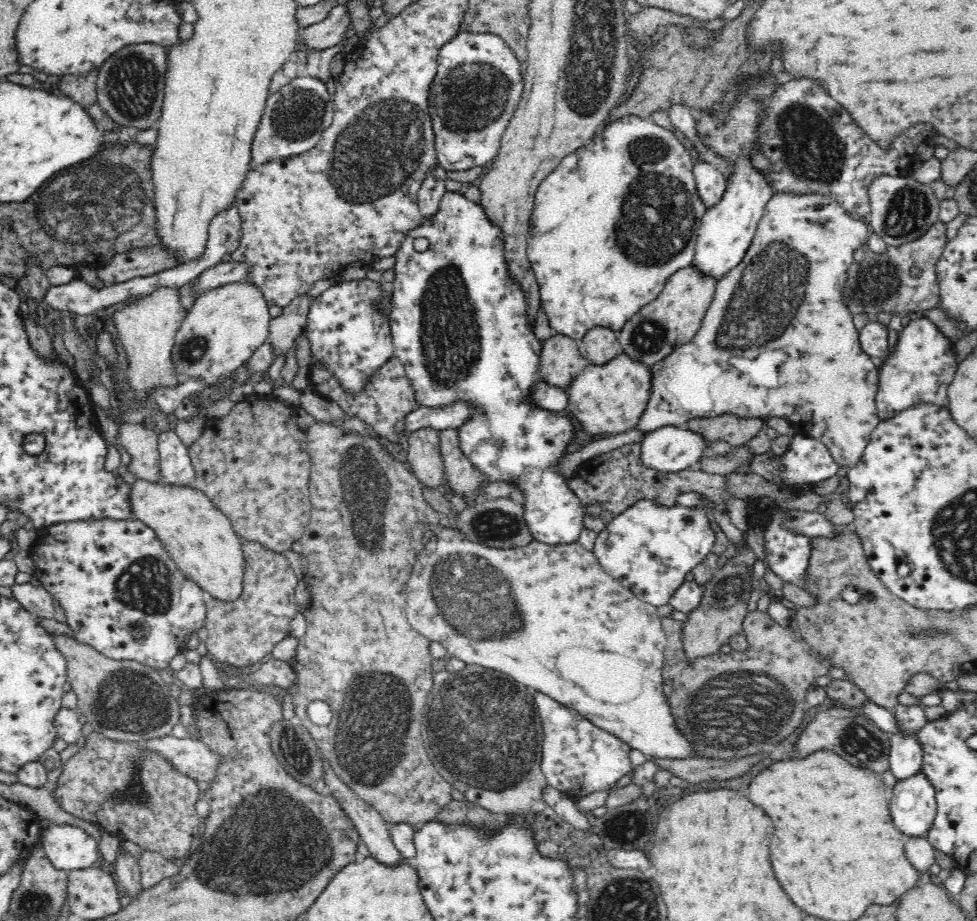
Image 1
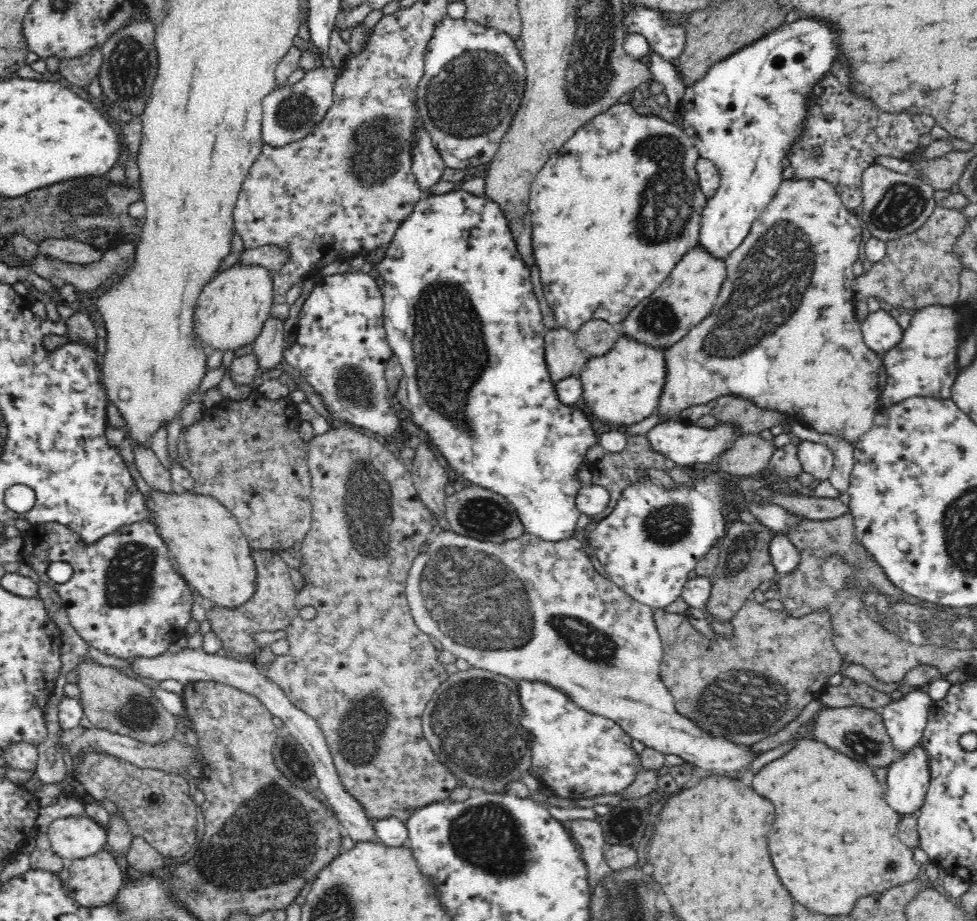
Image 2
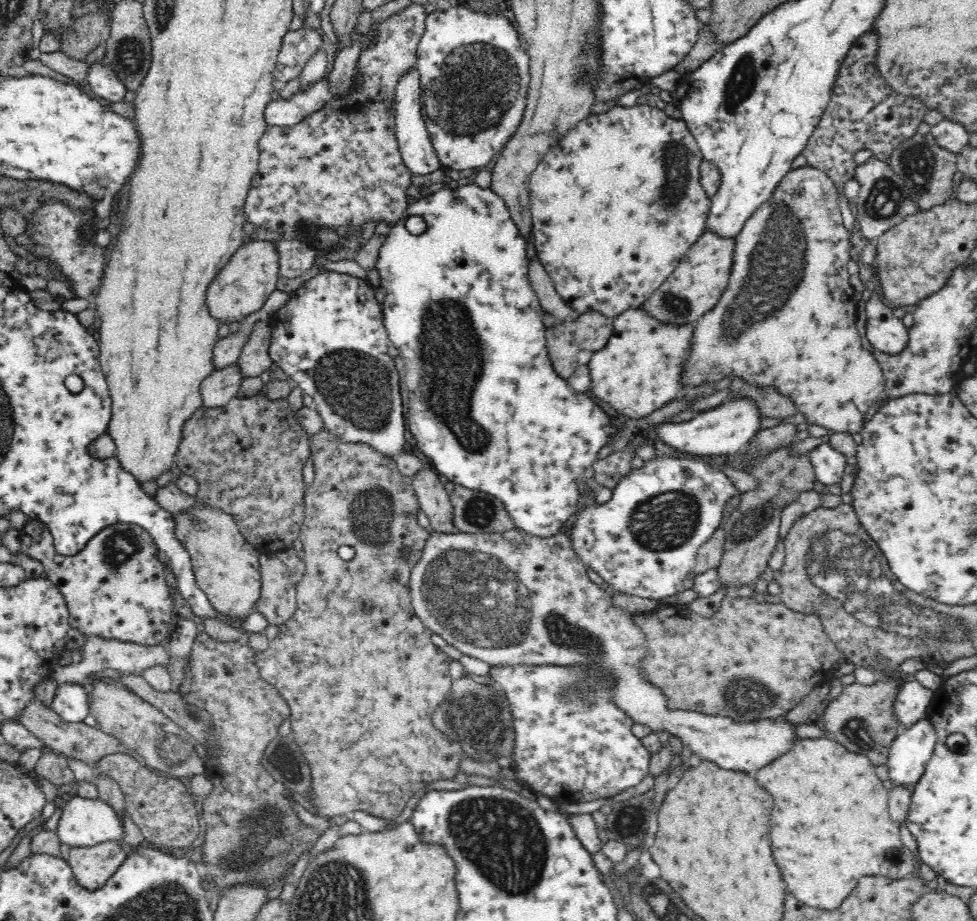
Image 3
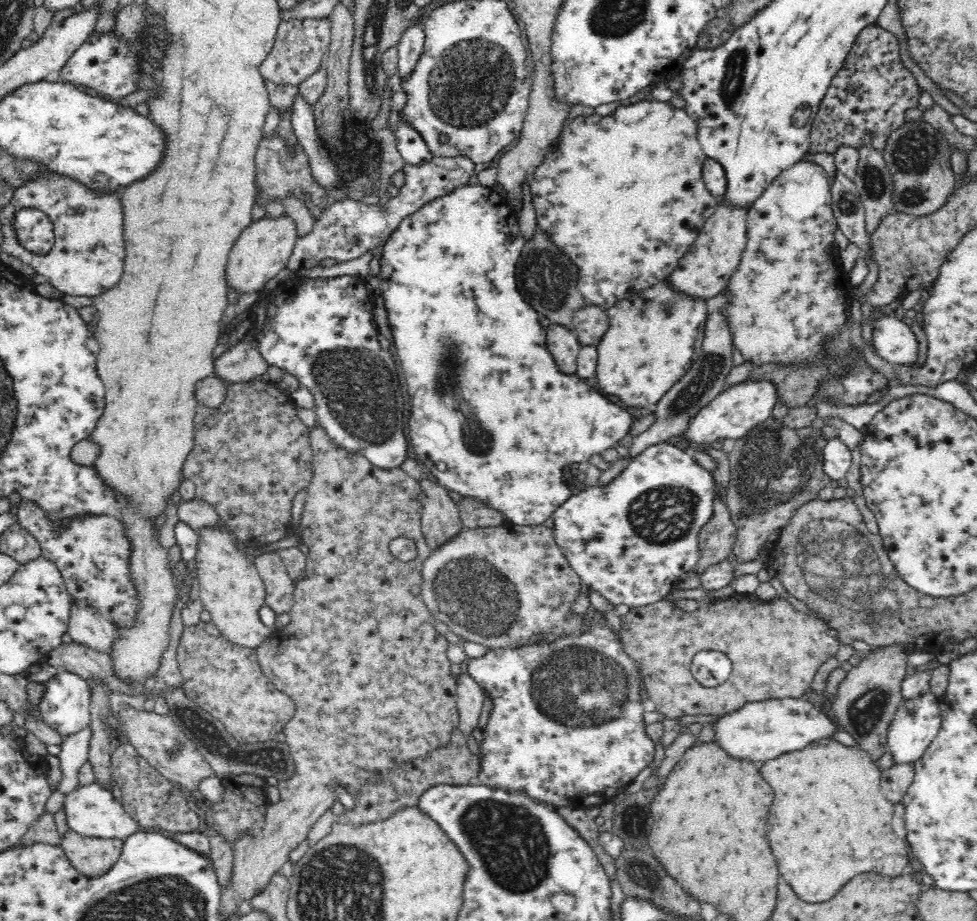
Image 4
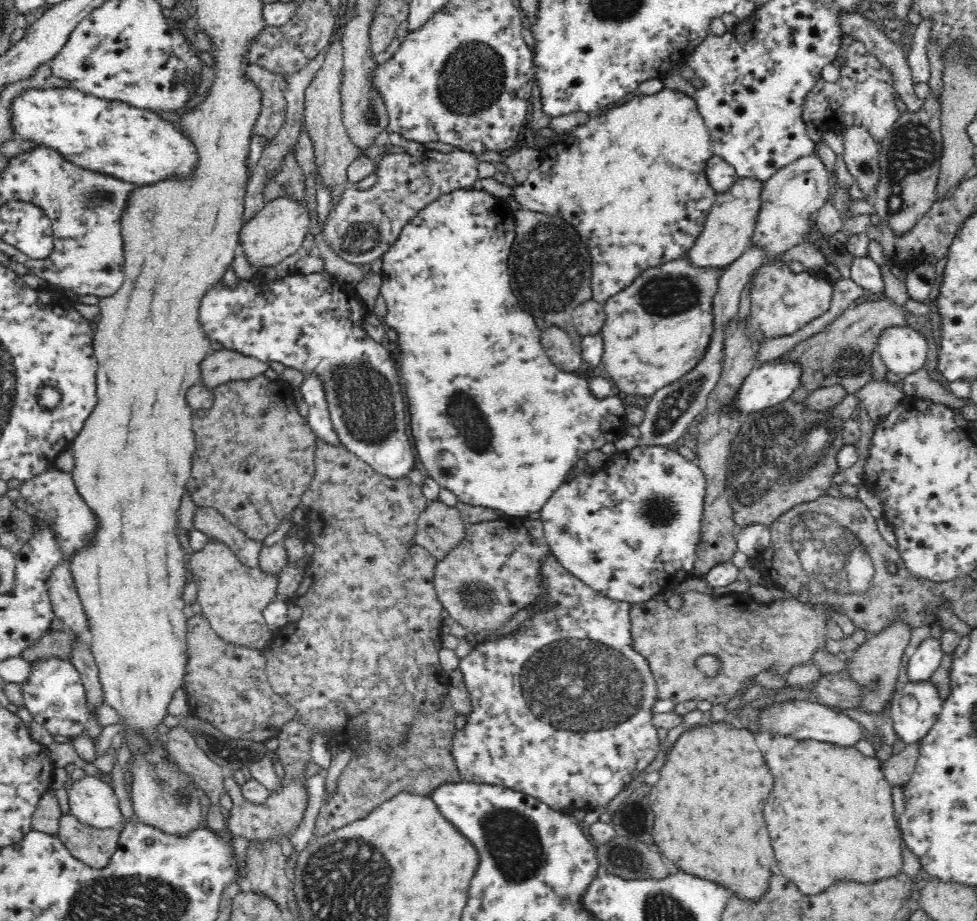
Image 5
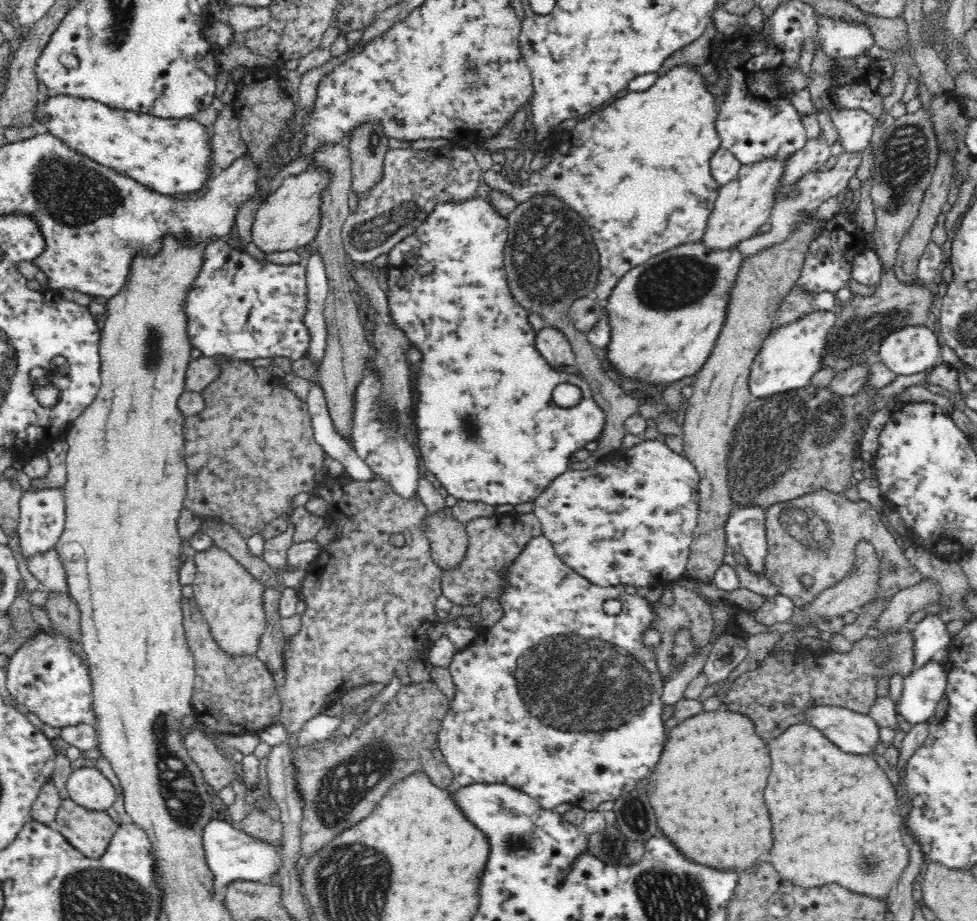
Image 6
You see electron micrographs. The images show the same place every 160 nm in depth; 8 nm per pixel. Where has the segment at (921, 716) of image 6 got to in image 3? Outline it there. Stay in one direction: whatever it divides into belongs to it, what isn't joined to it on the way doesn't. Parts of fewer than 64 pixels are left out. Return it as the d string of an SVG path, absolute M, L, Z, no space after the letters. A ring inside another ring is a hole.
M924 715L910 726L903 726L887 750L887 767L891 785L913 784L923 773L934 752L938 737L933 720Z

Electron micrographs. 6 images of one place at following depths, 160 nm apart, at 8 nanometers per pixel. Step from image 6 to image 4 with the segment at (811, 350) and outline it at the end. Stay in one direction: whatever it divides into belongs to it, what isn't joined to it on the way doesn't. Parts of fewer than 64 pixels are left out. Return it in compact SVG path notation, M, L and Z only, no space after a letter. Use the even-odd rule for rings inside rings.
M750 379L726 388L690 420L690 426L681 437L681 442L714 446L718 440L730 441L740 438L772 414L774 406L778 403L778 390L773 380Z

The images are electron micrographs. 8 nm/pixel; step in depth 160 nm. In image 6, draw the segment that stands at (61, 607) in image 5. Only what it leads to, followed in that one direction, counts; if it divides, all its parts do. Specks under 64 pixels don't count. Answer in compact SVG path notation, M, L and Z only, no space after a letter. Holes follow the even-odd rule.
M55 547L38 551L25 559L28 570L38 579L45 591L69 593L65 568Z

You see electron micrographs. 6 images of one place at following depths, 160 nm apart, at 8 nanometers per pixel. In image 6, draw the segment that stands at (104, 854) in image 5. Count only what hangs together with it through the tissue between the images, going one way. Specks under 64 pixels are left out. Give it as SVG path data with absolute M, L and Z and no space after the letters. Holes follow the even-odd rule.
M70 797L59 802L51 826L90 858L99 857L106 850L118 828L108 810L88 809Z

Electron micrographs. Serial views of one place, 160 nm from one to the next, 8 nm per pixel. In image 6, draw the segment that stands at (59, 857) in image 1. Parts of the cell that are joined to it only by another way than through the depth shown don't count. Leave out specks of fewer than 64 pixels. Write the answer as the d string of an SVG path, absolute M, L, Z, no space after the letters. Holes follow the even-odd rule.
M82 766L66 782L69 797L88 809L109 810L116 800L114 784L95 768Z

